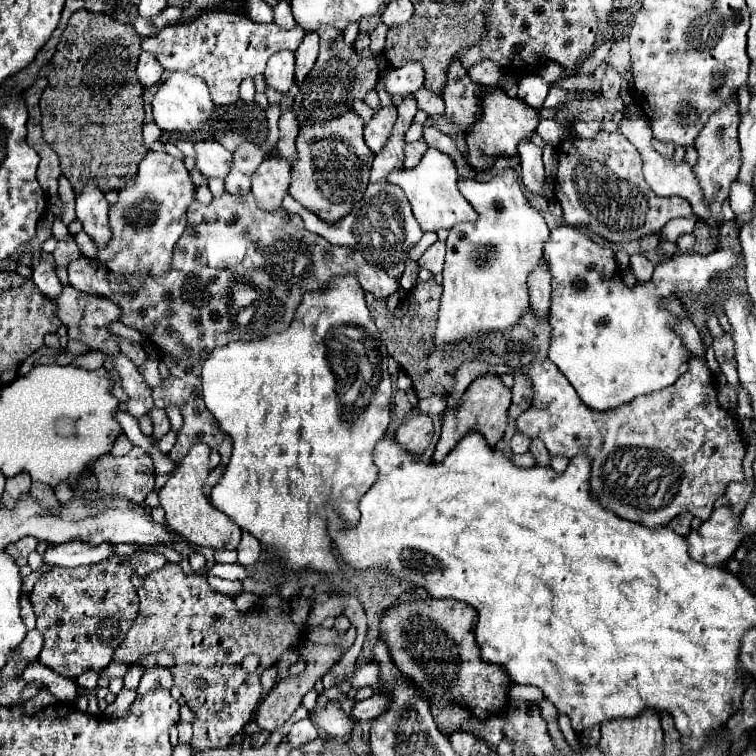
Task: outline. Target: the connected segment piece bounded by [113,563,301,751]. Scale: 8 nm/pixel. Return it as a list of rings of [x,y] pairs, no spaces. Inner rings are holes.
[[[165,563],[161,569],[149,573],[143,579],[143,585],[137,589],[139,595],[139,617],[135,619],[133,627],[129,629],[125,641],[115,649],[113,661],[133,665],[141,655],[167,651],[175,655],[175,665],[171,667],[173,683],[181,689],[181,695],[185,697],[187,705],[195,711],[193,721],[193,751],[203,749],[217,749],[227,747],[239,731],[251,721],[257,701],[261,697],[261,673],[263,669],[277,663],[279,655],[291,647],[297,647],[301,643],[301,629],[291,621],[289,611],[267,609],[267,607],[253,607],[249,611],[237,611],[233,605],[233,597],[221,595],[213,591],[207,583],[205,575],[195,573],[185,575],[179,563]],[[257,653],[261,657],[261,665],[257,673],[247,673],[241,667],[241,661],[245,655]]]

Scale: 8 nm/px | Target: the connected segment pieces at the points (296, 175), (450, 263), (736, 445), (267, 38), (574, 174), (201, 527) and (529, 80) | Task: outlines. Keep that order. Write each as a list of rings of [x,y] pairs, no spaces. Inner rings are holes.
[[[349,111],[327,123],[309,123],[307,127],[301,127],[297,135],[297,151],[299,157],[291,171],[293,181],[289,195],[325,223],[339,221],[361,201],[375,157],[363,141],[361,117],[355,111]]]
[[[503,169],[499,175],[495,175],[491,181],[475,181],[475,179],[459,179],[459,191],[463,193],[463,197],[469,199],[469,203],[475,207],[475,211],[479,213],[479,219],[473,221],[473,223],[457,223],[455,227],[449,229],[449,237],[447,237],[447,255],[445,255],[445,267],[443,267],[443,295],[441,295],[441,307],[439,307],[439,323],[437,323],[437,331],[435,331],[435,345],[437,347],[447,347],[447,345],[453,345],[453,343],[459,343],[463,339],[469,339],[469,337],[477,337],[481,333],[493,333],[493,331],[505,331],[505,329],[511,329],[513,325],[517,325],[517,321],[521,319],[521,315],[527,311],[529,307],[529,295],[527,295],[527,275],[537,267],[537,263],[541,261],[543,257],[543,243],[547,241],[547,235],[549,235],[549,227],[543,219],[543,215],[539,211],[535,211],[527,197],[523,195],[523,189],[521,189],[521,181],[519,181],[519,175],[515,173],[515,169]]]
[[[691,359],[689,371],[671,387],[671,391],[659,391],[651,397],[639,397],[631,403],[615,409],[615,411],[591,411],[581,403],[573,385],[567,377],[555,367],[555,363],[533,363],[527,367],[527,375],[531,375],[535,397],[527,411],[517,417],[517,431],[527,437],[539,437],[551,457],[567,457],[589,455],[591,457],[591,495],[597,499],[607,511],[613,511],[621,519],[641,523],[649,529],[657,529],[667,525],[679,513],[689,511],[691,515],[705,521],[713,503],[723,495],[725,487],[733,481],[743,481],[743,453],[745,445],[741,441],[741,433],[737,435],[737,419],[725,413],[717,401],[717,389],[713,385],[713,375],[705,361]],[[659,451],[669,459],[659,459]]]
[[[207,11],[207,15],[199,15],[195,23],[171,25],[157,35],[143,39],[143,51],[153,53],[165,71],[181,69],[201,77],[211,91],[213,103],[229,105],[239,99],[239,85],[243,79],[261,75],[273,53],[284,49],[296,51],[304,36],[304,30],[299,25],[284,30],[275,23],[253,23],[245,15],[237,13]]]
[[[601,131],[593,139],[569,137],[559,145],[557,155],[559,155],[559,169],[555,175],[555,197],[563,207],[563,221],[571,227],[585,227],[611,243],[625,243],[661,231],[661,227],[675,217],[691,215],[691,205],[687,199],[659,197],[651,191],[651,187],[643,179],[639,151],[621,133]]]
[[[197,443],[187,457],[177,463],[173,477],[159,489],[159,501],[165,511],[167,527],[177,533],[183,541],[195,545],[195,547],[211,547],[211,549],[237,549],[241,541],[241,529],[231,523],[221,511],[211,507],[209,499],[203,493],[203,485],[211,473],[211,463],[209,463],[209,453],[211,449],[203,443]]]
[[[525,75],[519,81],[519,99],[523,99],[533,109],[541,109],[549,93],[549,85],[539,75]]]

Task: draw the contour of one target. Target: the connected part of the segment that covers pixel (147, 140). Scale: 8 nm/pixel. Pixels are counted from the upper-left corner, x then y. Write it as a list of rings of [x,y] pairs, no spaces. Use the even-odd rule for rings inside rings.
[[[145,123],[143,125],[143,143],[145,143],[145,147],[149,149],[151,147],[151,143],[155,143],[157,139],[161,137],[161,129],[157,127],[157,123]]]

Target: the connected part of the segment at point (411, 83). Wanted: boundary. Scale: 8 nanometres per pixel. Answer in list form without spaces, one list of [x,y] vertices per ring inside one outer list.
[[[405,63],[403,67],[389,69],[381,77],[389,95],[409,95],[423,87],[423,67],[421,63]]]

